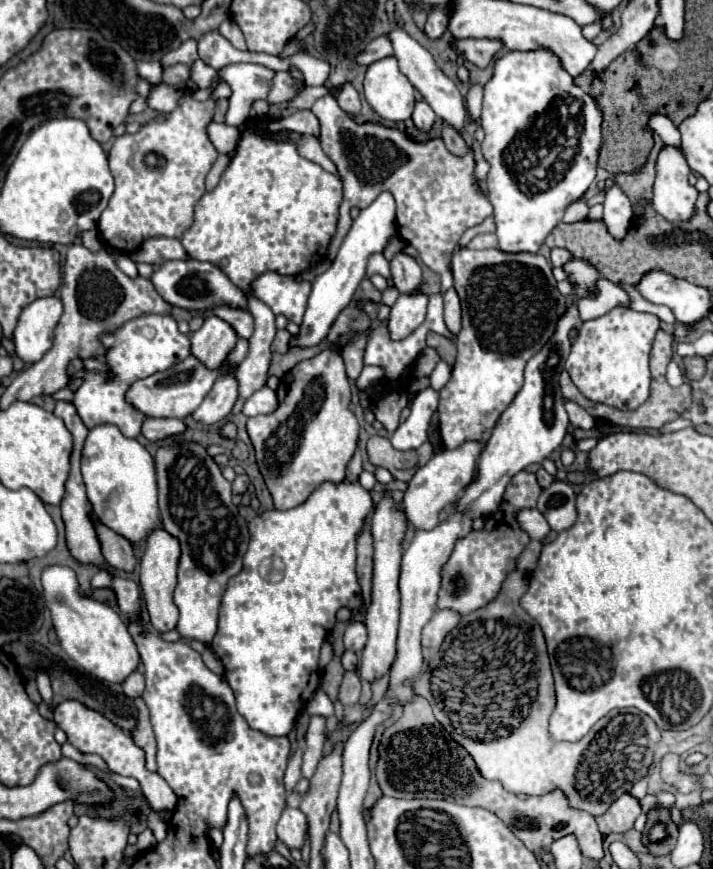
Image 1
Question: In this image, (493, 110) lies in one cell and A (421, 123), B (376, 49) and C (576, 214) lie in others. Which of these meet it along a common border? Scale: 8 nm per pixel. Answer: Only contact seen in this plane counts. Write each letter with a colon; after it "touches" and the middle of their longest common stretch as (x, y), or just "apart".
A: apart
B: apart
C: touches (568, 206)

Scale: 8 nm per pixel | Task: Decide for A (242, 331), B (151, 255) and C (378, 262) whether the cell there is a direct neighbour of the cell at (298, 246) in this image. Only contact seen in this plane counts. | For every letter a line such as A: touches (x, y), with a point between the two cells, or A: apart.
A: touches (253, 323)
B: touches (184, 248)
C: apart

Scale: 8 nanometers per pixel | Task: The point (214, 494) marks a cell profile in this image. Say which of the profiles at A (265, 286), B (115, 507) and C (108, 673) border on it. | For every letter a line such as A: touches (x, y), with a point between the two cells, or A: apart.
A: apart
B: touches (157, 490)
C: apart

